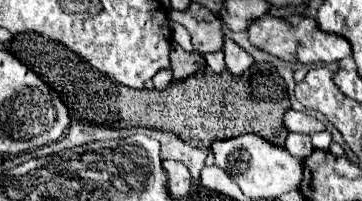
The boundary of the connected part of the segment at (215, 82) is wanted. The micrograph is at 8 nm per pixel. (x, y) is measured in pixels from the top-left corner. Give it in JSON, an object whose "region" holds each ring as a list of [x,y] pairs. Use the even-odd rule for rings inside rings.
{"region":[[[44,36],[44,40],[30,44],[30,56],[18,58],[28,68],[32,68],[54,92],[60,94],[62,102],[70,110],[70,118],[76,122],[88,122],[88,124],[100,124],[106,128],[128,128],[128,126],[142,126],[142,128],[154,128],[154,130],[170,130],[176,136],[180,136],[190,146],[198,148],[210,148],[212,140],[226,140],[232,136],[254,132],[262,136],[264,140],[284,146],[288,130],[284,128],[284,112],[290,108],[286,82],[280,78],[276,68],[268,62],[264,64],[252,64],[250,70],[246,70],[240,76],[230,74],[228,70],[222,70],[220,74],[202,68],[200,72],[188,76],[186,80],[172,80],[164,90],[132,90],[128,86],[118,84],[112,78],[102,76],[98,70],[94,70],[90,64],[84,64],[80,56],[76,56],[68,46],[60,44],[58,40],[52,40],[52,36]]]}

